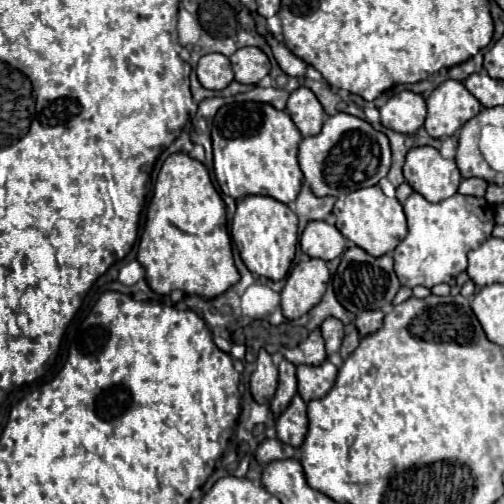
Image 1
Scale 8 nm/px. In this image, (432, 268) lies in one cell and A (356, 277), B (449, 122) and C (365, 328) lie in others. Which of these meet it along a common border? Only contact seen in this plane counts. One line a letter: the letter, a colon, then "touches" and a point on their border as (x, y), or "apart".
A: touches (394, 271)
B: apart
C: apart

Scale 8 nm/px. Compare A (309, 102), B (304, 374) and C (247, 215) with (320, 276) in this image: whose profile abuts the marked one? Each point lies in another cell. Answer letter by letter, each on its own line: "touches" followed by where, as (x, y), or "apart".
A: apart
B: apart
C: touches (289, 270)

